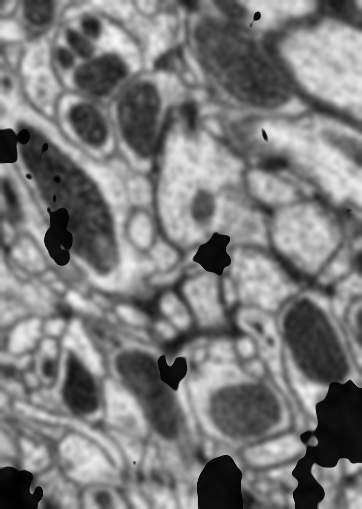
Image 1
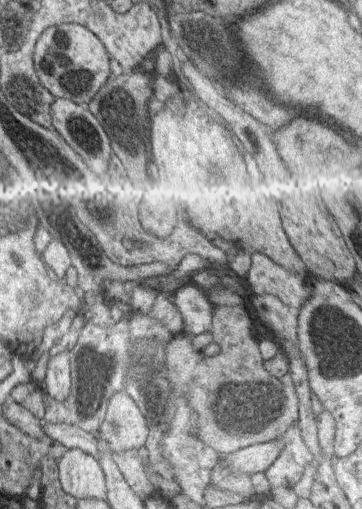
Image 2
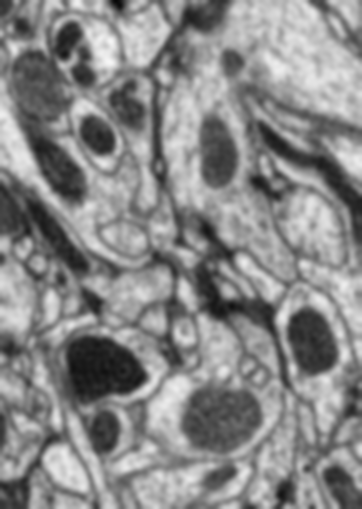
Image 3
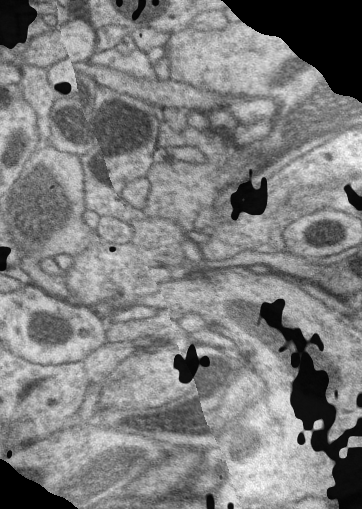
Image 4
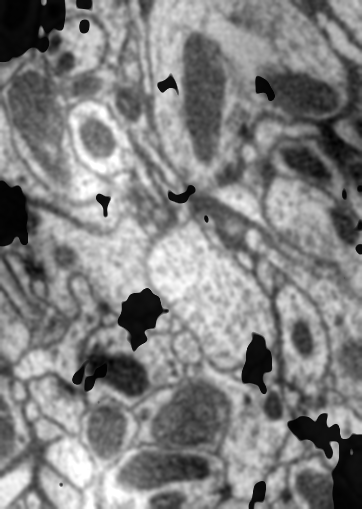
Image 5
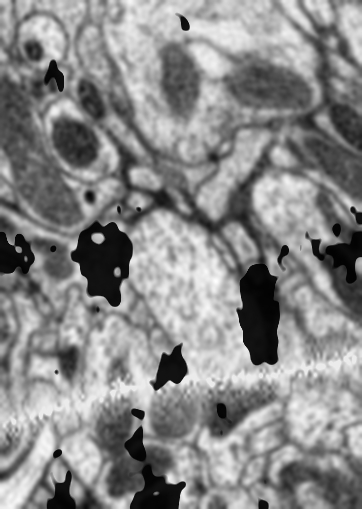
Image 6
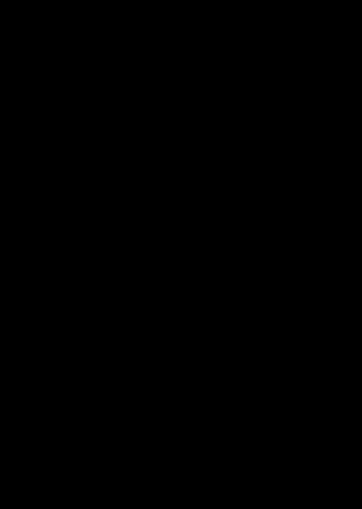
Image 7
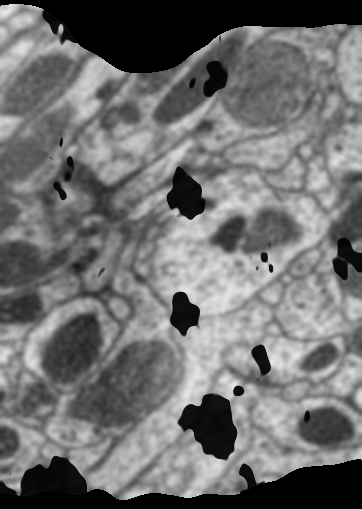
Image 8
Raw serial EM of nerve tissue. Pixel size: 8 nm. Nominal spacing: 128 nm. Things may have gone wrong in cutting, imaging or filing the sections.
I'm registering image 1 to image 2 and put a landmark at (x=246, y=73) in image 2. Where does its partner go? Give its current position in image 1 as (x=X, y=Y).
(x=254, y=78)

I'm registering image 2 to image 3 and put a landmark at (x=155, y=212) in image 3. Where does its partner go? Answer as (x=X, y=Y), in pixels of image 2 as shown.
(x=172, y=216)

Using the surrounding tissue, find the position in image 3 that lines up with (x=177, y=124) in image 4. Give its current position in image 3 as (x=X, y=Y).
(x=65, y=314)

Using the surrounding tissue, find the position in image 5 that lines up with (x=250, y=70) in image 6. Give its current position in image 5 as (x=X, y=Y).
(x=259, y=70)

